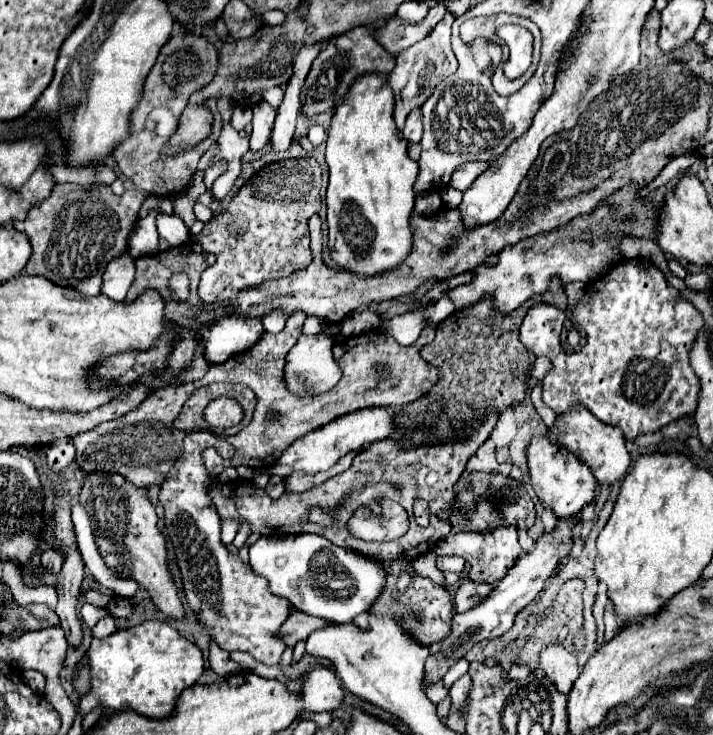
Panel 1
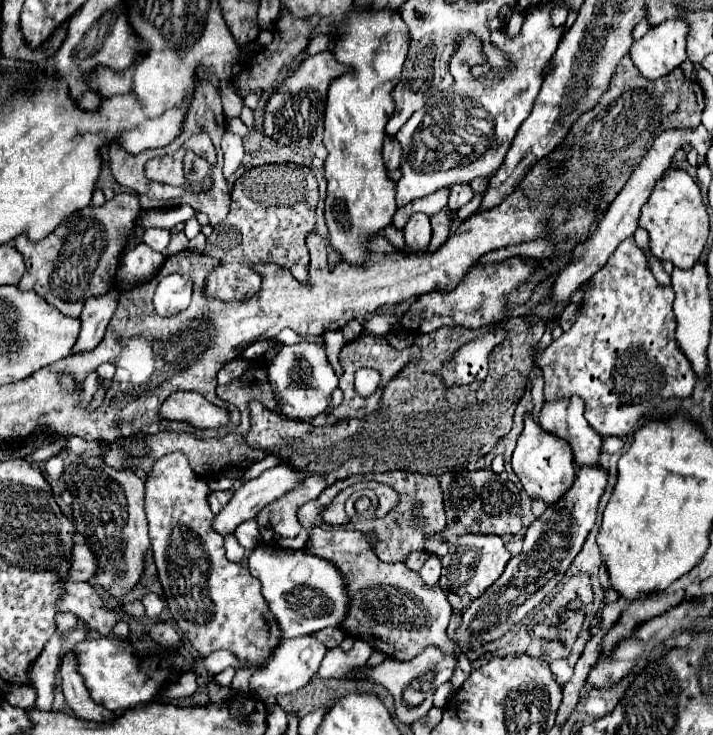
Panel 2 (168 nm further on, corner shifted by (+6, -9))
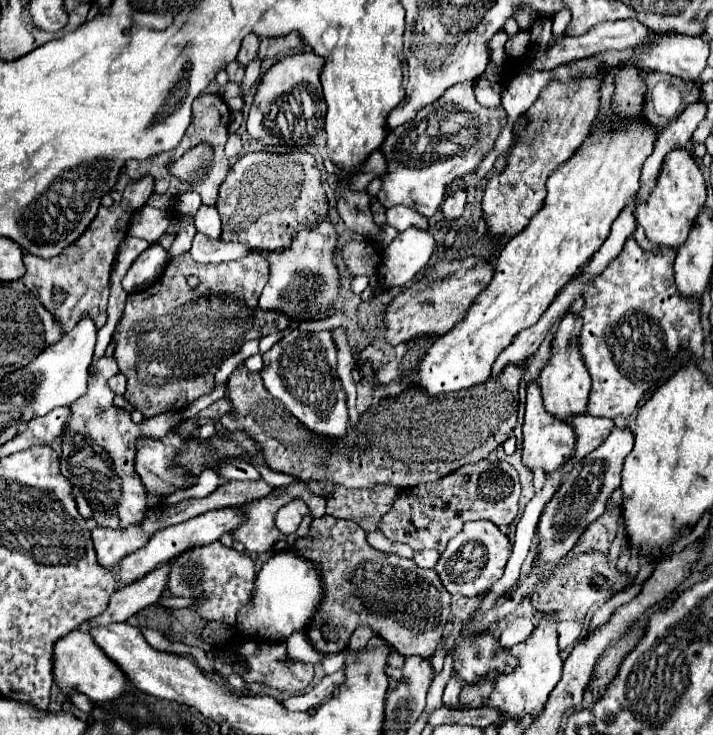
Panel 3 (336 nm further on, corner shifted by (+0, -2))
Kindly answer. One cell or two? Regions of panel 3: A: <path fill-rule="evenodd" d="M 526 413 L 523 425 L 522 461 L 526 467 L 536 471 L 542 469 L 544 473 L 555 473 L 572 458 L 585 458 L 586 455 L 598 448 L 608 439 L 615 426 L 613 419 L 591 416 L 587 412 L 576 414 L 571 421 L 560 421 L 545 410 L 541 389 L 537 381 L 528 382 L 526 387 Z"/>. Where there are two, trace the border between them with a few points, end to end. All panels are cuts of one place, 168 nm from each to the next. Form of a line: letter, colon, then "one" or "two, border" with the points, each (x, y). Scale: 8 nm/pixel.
A: two, border (571, 421), (570, 424), (575, 434), (572, 457)

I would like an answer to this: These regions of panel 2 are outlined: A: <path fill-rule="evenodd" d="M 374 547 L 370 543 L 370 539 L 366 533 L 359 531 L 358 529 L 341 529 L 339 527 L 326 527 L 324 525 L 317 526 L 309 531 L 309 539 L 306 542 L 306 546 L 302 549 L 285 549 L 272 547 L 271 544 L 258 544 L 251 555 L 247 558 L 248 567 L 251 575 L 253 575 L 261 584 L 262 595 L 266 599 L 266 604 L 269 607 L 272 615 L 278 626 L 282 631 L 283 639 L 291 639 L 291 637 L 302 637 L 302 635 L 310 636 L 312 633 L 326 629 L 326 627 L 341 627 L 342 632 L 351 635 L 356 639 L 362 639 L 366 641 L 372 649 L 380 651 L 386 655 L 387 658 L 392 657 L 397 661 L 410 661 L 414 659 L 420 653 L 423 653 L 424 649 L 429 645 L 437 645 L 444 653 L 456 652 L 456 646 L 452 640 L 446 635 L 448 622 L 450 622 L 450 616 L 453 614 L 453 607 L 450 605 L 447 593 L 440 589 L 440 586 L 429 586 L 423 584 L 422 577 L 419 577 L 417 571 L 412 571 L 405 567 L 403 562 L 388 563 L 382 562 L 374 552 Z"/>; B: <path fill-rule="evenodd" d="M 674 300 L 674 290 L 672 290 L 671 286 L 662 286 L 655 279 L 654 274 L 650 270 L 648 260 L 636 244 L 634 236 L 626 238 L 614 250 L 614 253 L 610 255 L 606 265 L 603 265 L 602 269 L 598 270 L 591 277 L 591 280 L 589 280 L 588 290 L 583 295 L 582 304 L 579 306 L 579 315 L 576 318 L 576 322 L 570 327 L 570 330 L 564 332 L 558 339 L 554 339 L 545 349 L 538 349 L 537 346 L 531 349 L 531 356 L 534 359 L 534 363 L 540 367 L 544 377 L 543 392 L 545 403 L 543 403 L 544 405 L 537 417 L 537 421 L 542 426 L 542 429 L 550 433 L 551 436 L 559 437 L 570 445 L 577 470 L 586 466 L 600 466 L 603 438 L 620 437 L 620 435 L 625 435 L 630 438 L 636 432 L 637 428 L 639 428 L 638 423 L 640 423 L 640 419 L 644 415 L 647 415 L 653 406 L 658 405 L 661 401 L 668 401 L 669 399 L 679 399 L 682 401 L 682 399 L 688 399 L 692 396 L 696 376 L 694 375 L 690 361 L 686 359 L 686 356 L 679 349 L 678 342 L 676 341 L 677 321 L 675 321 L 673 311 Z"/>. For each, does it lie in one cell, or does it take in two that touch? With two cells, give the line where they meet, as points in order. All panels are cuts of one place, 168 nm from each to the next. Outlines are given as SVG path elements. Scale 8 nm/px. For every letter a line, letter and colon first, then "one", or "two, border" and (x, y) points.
A: two, border (302, 548), (330, 561), (342, 573), (349, 604), (346, 615), (339, 623), (340, 626)
B: two, border (545, 402), (567, 396), (579, 396), (583, 400), (585, 420), (603, 437)

